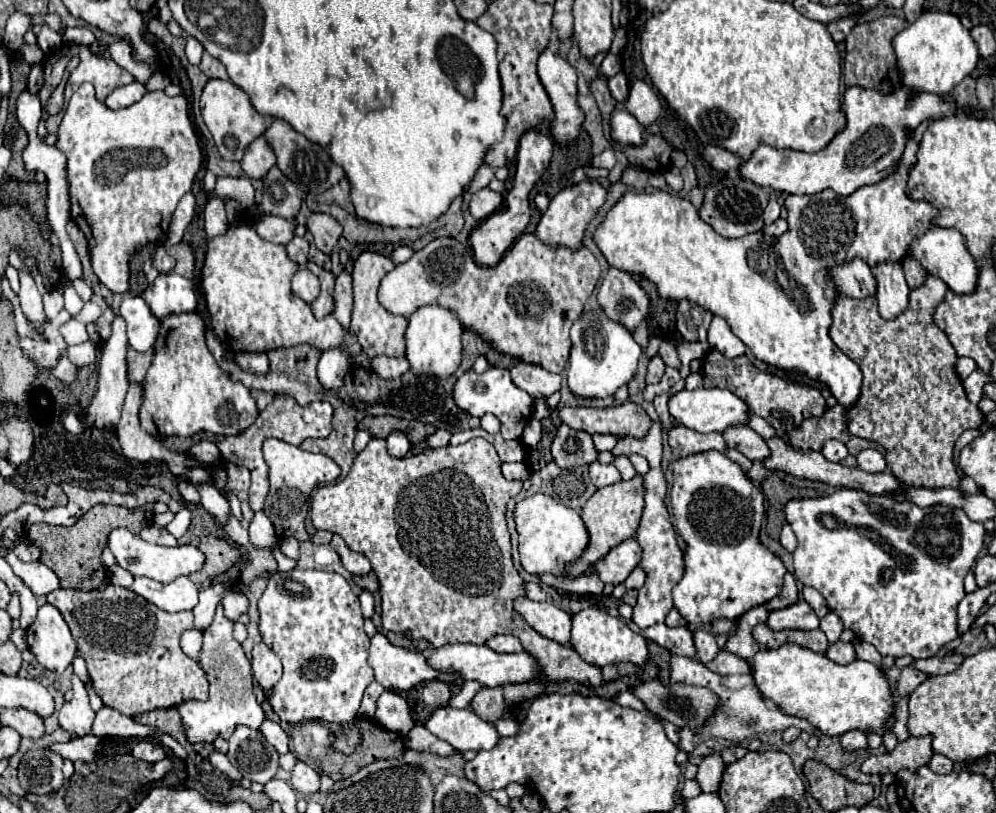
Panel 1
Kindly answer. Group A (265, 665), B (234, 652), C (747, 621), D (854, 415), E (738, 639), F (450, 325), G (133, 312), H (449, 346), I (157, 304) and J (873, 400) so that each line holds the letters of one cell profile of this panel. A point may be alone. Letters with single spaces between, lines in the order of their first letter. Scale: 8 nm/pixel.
A
B
C E
D J
F H
G
I

